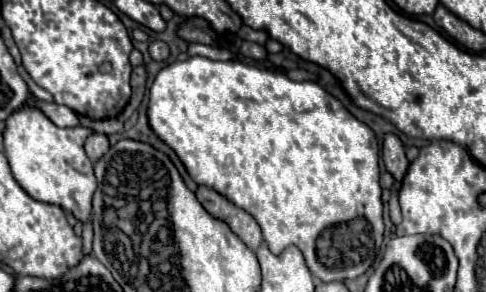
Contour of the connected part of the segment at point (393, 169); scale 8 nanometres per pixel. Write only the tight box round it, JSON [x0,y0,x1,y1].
[383,133,409,181]

